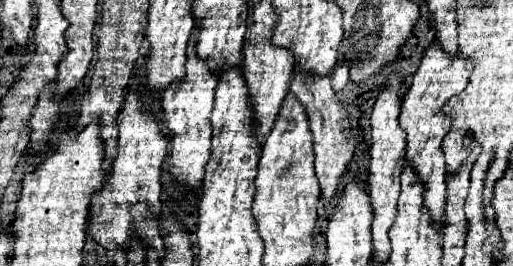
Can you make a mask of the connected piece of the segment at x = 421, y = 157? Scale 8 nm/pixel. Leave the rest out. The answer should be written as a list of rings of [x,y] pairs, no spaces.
[[[434,42],[422,62],[418,72],[412,78],[412,86],[408,94],[402,100],[402,112],[400,112],[400,128],[406,132],[406,162],[414,168],[418,174],[418,180],[424,184],[424,206],[430,210],[434,228],[440,228],[444,224],[444,202],[446,202],[446,164],[442,158],[442,138],[450,130],[450,118],[442,114],[442,106],[456,94],[460,94],[470,78],[470,60],[462,58],[462,54],[456,54],[456,58],[450,58],[450,54],[442,52],[438,42]]]

